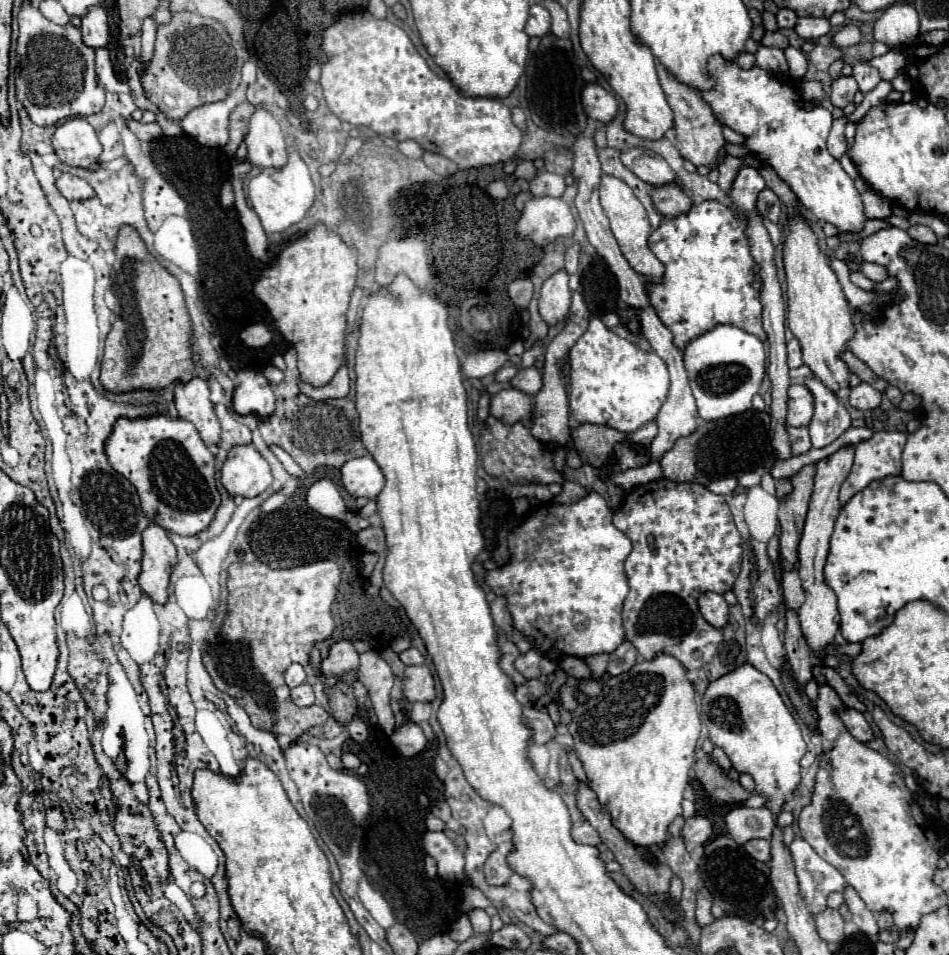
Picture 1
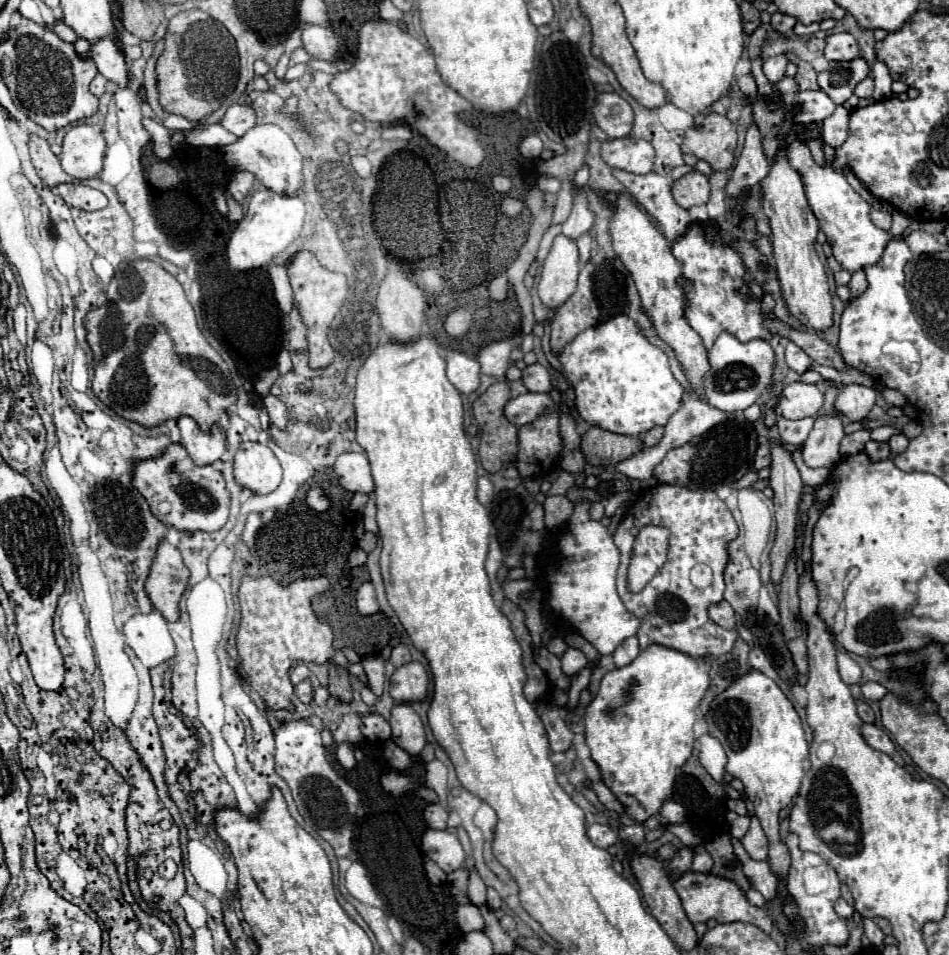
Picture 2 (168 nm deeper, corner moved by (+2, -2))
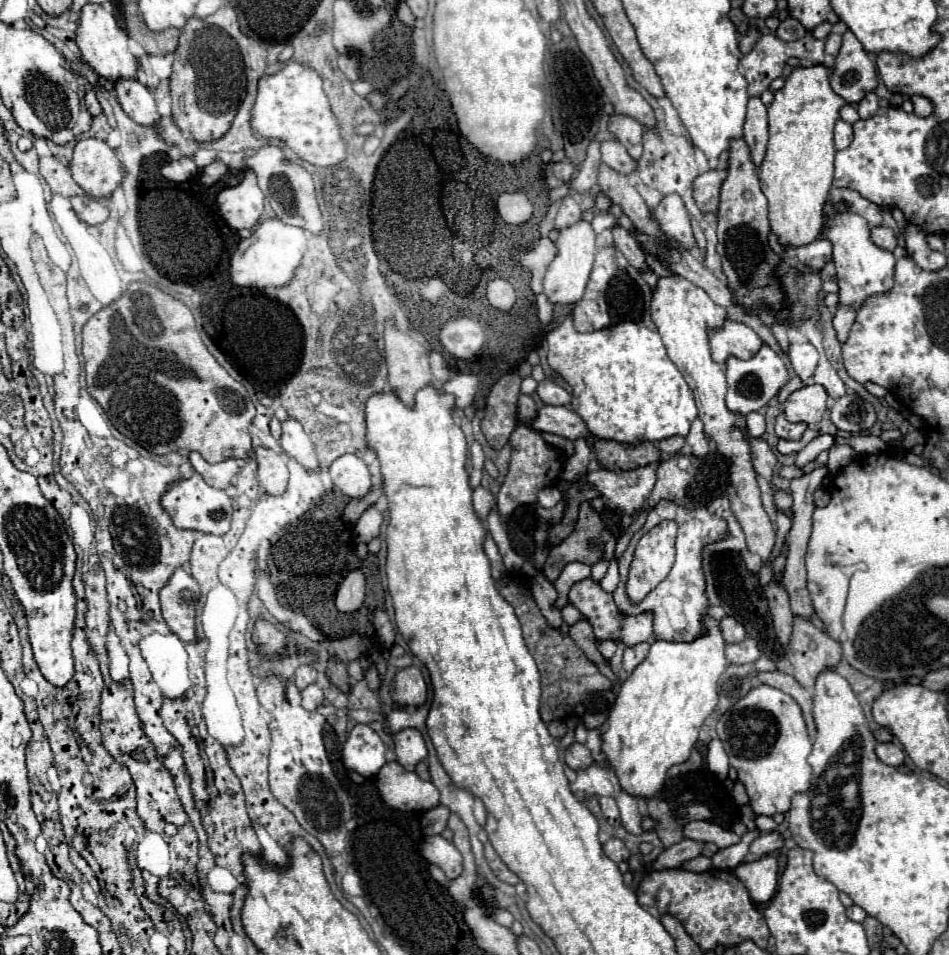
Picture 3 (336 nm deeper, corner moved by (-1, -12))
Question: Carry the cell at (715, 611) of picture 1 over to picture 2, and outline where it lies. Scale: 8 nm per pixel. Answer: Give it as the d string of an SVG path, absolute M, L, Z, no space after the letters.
M727 601L715 603L709 607L709 617L721 625L723 629L733 629L735 627L735 611L731 609L731 605Z

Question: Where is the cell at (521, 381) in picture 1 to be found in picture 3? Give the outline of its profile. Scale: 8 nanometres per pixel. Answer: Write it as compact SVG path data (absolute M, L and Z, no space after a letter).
M544 379L542 383L538 383L536 393L540 395L540 399L546 405L570 405L570 399L572 399L572 395L566 389L562 389L560 385L556 385L550 379Z

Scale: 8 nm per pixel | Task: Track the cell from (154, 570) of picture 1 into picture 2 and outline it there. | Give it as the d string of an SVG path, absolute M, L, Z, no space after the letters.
M167 539L159 541L157 553L153 557L153 565L151 565L151 571L149 571L149 577L147 577L147 583L145 583L145 591L147 591L153 607L157 611L161 611L167 621L175 621L179 617L179 599L181 599L181 595L187 587L187 579L189 579L187 567L183 565L179 549L173 547Z

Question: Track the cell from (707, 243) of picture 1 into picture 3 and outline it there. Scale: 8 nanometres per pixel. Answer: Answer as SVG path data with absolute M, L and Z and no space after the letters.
M726 321L726 325L710 335L710 347L712 347L712 359L718 365L724 365L728 357L738 359L750 359L758 353L762 347L762 339L756 335L756 331L744 323Z

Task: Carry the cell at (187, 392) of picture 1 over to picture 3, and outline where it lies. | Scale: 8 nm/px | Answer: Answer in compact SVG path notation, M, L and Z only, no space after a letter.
M190 453L188 459L190 459L194 471L200 473L208 485L218 487L218 489L230 487L234 475L238 473L238 469L240 469L240 465L242 465L238 459L228 459L228 461L222 461L222 463L212 465L212 463L208 463L206 459L202 459L200 453Z

